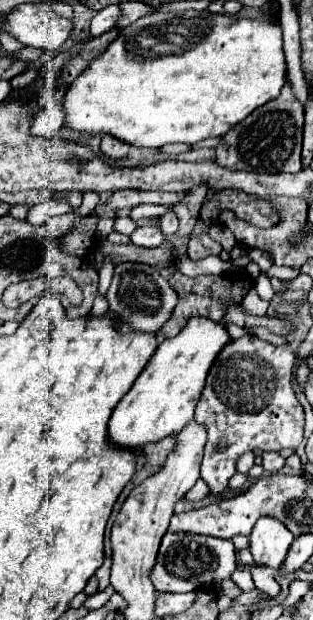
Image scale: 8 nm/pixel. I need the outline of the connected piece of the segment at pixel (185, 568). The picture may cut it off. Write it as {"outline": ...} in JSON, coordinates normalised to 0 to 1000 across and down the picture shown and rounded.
{"outline":[[[530,860],[505,889],[505,905],[486,921],[486,940],[511,956],[607,956],[652,944],[690,944],[728,934],[754,918],[748,876],[722,869],[626,863],[626,860]]]}

